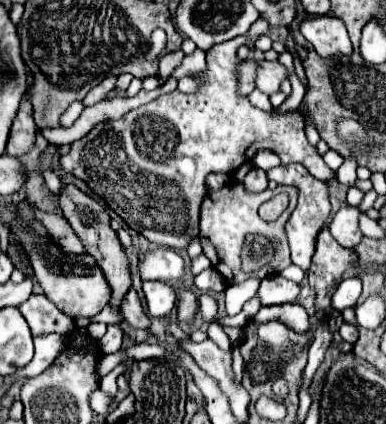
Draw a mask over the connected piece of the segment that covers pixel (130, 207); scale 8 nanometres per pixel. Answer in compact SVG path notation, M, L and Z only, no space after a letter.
M257 19L251 25L249 35L233 37L233 41L215 45L211 51L207 51L209 63L203 71L203 85L197 93L167 93L147 105L129 111L121 121L107 121L97 125L87 137L71 143L71 151L59 159L63 169L71 171L75 177L89 183L89 187L97 195L101 195L107 201L107 205L119 217L123 217L125 223L139 235L147 237L149 241L161 247L171 249L185 249L189 241L199 235L199 209L207 193L205 177L209 173L233 173L243 163L251 161L259 149L271 149L281 157L281 163L301 163L315 179L329 181L335 173L325 165L317 149L309 145L305 137L305 117L301 115L301 111L271 115L253 107L245 95L237 93L237 67L241 63L241 59L237 57L237 49L245 45L249 39L265 35L267 31L269 23L265 19Z

